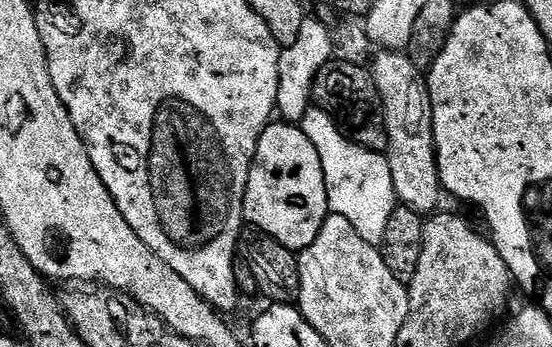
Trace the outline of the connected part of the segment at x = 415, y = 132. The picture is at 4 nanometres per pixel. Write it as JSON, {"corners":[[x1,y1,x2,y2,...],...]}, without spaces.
{"corners":[[379,50,374,54,375,61,369,64,369,71,375,77,389,134,389,146,385,153,389,183,396,188,398,203,402,207,420,214,434,213,440,207,439,199,444,199,445,193,435,157,433,106,426,75,413,66,411,59,403,52]]}

